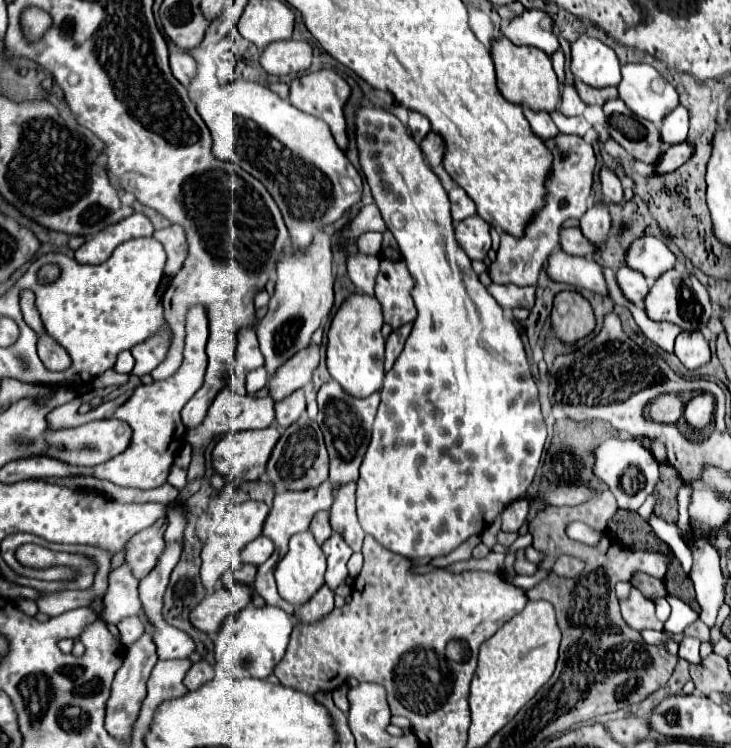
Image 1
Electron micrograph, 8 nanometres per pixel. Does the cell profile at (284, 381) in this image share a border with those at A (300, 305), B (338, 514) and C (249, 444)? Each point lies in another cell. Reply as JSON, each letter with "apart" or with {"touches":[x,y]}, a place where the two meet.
{"A":{"touches":[287,361]},"B":"apart","C":"apart"}

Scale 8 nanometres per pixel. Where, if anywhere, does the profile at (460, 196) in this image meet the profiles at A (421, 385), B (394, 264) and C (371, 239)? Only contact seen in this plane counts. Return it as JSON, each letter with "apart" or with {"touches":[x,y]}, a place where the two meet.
{"A":{"touches":[450,209]},"B":"apart","C":"apart"}

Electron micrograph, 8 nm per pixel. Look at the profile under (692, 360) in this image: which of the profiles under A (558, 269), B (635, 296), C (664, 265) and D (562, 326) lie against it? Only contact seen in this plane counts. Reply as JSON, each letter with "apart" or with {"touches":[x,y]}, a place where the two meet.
{"A":"apart","B":"apart","C":"apart","D":"apart"}

